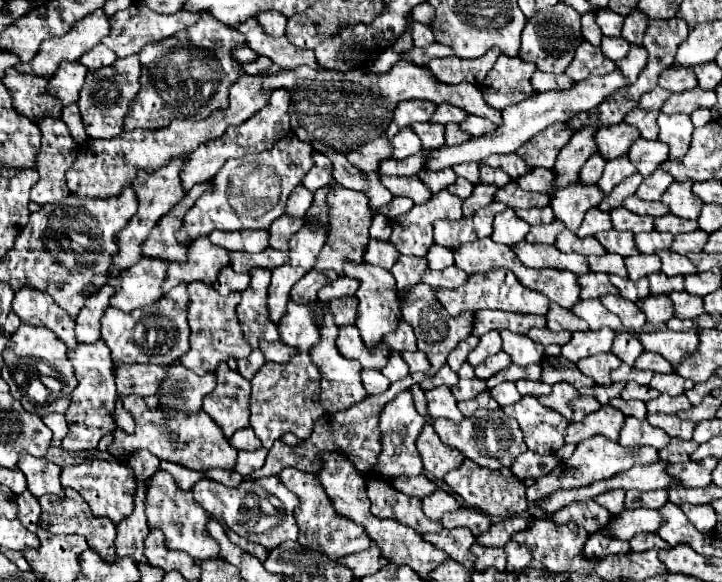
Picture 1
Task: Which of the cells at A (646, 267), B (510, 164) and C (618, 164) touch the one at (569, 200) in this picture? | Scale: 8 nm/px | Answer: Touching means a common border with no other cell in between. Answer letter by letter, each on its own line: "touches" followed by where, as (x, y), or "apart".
A: apart
B: apart
C: touches (600, 188)

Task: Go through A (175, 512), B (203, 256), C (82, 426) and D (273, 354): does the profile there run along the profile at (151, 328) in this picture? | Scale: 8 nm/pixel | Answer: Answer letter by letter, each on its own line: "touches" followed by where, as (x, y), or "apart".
A: apart
B: touches (175, 286)
C: touches (109, 351)
D: apart

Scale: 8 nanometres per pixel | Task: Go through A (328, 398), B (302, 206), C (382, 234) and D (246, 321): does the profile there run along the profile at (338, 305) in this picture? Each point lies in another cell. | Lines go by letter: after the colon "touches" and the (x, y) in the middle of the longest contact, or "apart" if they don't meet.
A: touches (331, 315)
B: apart
C: apart
D: apart

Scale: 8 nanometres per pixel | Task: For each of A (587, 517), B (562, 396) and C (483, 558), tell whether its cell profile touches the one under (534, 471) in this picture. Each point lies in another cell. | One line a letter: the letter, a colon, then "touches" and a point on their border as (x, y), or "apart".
A: apart
B: apart
C: apart

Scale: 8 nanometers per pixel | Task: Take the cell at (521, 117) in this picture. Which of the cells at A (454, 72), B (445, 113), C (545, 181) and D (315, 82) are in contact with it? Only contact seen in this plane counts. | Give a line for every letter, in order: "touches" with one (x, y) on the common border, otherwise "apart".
A: apart
B: apart
C: apart
D: touches (501, 118)

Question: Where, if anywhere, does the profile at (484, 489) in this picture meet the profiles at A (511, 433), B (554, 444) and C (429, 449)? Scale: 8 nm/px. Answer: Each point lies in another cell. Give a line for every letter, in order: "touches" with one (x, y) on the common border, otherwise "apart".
A: touches (484, 466)
B: apart
C: touches (453, 469)

